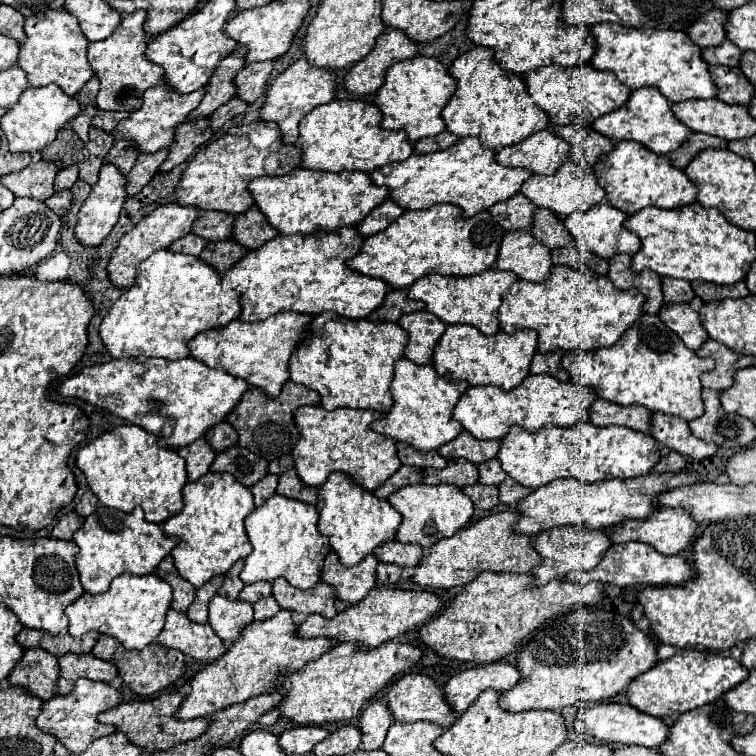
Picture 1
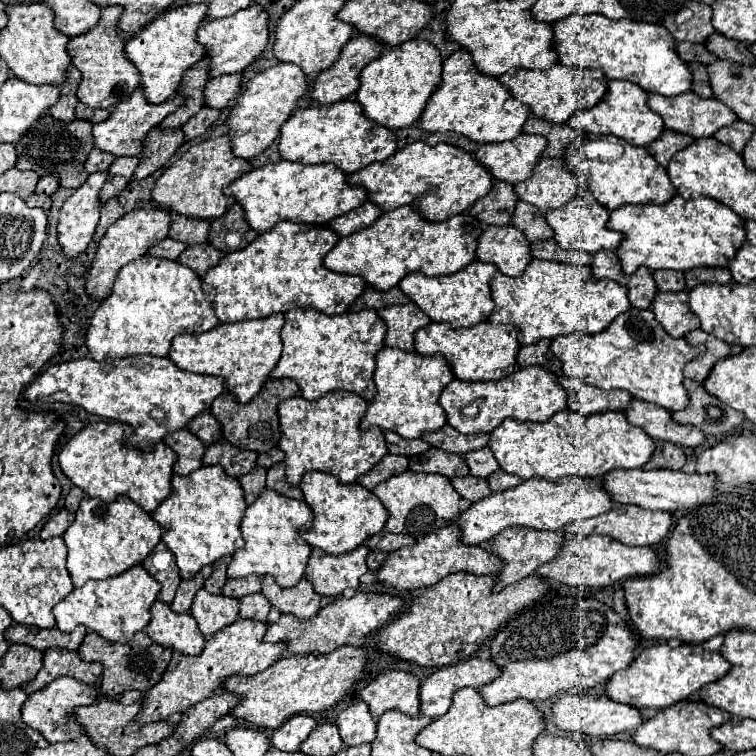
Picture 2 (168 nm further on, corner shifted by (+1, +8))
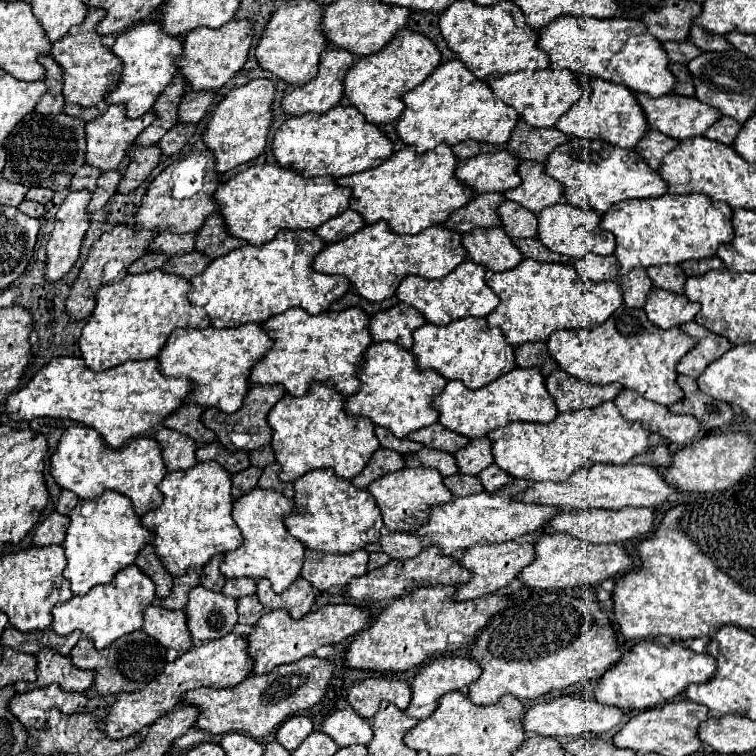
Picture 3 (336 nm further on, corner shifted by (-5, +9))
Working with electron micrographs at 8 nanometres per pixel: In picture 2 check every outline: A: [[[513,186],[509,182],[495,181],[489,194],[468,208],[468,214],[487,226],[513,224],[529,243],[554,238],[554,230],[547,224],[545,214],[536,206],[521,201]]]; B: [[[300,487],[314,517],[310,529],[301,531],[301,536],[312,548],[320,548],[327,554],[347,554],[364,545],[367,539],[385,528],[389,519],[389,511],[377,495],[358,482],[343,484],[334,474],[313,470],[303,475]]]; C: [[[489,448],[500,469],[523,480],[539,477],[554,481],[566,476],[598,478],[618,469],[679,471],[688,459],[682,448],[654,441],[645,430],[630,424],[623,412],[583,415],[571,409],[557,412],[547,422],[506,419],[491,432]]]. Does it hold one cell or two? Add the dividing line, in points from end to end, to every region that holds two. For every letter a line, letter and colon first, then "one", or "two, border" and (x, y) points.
A: two, border (520, 199), (515, 204), (510, 223)
B: one
C: two, border (656, 441), (652, 454), (642, 465), (643, 468)

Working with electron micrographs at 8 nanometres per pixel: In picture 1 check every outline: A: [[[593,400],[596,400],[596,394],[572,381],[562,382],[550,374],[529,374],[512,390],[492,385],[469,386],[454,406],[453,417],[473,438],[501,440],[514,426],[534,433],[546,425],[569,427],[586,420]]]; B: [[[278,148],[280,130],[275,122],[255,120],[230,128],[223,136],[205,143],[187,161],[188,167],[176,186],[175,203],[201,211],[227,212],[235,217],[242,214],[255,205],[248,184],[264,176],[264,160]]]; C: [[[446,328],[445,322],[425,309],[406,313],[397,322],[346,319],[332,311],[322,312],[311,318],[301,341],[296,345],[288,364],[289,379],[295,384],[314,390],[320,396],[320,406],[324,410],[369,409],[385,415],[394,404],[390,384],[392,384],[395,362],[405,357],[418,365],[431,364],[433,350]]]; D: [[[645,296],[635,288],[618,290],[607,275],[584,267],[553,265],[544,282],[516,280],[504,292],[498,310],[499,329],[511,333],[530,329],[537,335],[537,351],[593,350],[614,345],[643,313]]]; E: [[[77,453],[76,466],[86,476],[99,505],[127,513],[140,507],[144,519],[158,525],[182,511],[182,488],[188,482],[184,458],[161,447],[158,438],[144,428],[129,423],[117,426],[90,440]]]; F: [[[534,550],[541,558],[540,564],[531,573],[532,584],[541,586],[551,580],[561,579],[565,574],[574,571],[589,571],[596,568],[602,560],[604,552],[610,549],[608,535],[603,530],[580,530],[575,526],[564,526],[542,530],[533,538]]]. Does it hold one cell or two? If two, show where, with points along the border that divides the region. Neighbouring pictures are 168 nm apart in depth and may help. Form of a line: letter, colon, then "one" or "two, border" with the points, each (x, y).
A: one
B: one
C: two, border (396, 323), (407, 334), (407, 342), (403, 348), (405, 356)
D: one
E: one
F: one

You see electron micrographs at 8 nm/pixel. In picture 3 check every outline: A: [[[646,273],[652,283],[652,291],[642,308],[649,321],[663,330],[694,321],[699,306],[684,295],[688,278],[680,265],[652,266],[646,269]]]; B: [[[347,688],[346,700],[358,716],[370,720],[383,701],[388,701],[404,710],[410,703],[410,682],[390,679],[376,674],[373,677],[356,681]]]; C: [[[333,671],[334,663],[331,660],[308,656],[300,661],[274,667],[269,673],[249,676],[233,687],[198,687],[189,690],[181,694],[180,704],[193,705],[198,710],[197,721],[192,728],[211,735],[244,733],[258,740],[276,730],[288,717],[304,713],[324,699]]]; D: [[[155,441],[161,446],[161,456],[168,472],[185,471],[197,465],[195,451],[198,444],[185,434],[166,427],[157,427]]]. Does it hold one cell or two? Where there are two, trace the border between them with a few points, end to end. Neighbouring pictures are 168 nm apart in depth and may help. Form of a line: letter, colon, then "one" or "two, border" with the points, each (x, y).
A: two, border (652, 288), (657, 287), (677, 294), (683, 294)
B: one
C: one
D: one

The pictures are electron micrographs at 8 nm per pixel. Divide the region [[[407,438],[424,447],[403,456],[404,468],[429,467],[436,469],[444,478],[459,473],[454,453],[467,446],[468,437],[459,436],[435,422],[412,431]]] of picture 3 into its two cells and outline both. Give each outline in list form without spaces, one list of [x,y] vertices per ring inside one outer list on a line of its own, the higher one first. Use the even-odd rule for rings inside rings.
[[[438,422],[417,431],[412,431],[407,438],[416,441],[428,449],[454,454],[458,449],[467,446],[469,438],[459,436],[450,429],[444,429]]]
[[[422,447],[414,453],[403,456],[404,468],[429,467],[436,469],[444,478],[459,473],[454,454]]]

